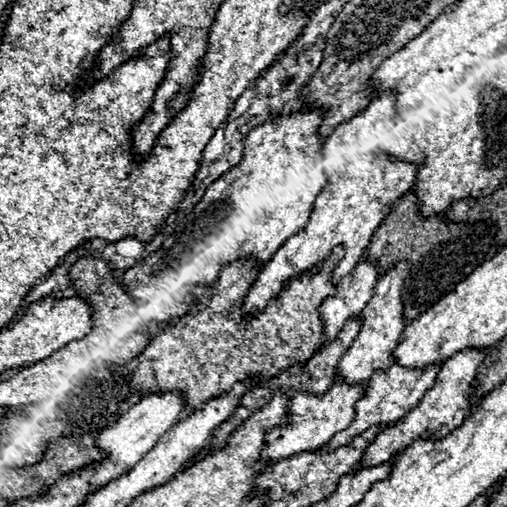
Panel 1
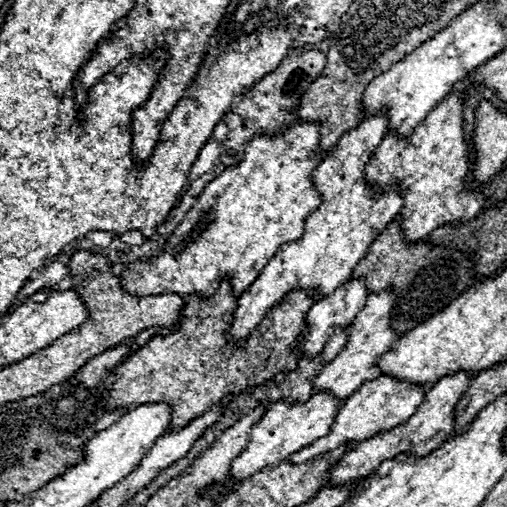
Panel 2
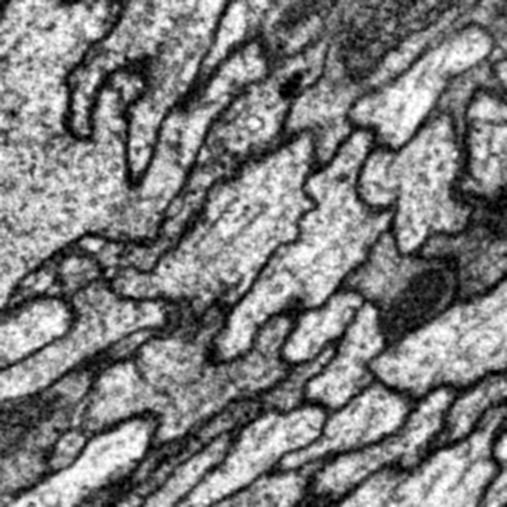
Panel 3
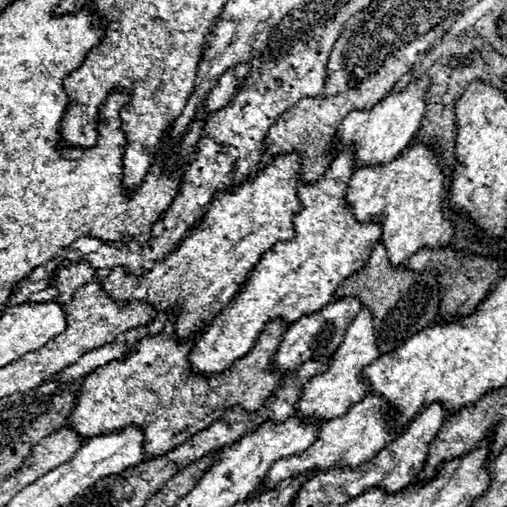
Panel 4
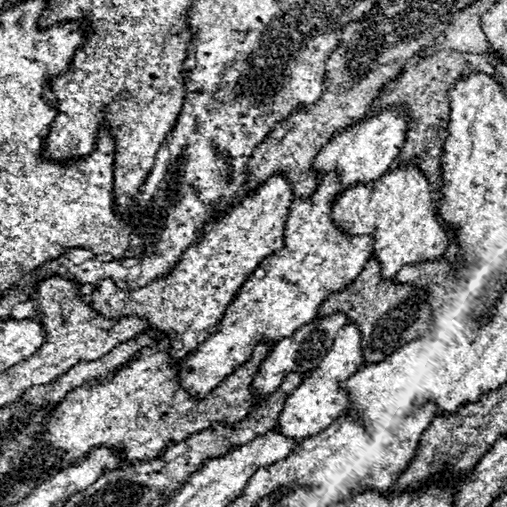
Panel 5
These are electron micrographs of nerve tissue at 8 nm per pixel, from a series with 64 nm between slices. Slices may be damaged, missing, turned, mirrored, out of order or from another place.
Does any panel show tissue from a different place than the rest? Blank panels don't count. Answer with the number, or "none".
none

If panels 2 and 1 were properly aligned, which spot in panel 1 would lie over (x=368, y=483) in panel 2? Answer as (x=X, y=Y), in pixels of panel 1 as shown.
(x=381, y=477)

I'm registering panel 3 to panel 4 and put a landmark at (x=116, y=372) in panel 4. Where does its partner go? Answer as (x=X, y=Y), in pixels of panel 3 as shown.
(x=116, y=375)

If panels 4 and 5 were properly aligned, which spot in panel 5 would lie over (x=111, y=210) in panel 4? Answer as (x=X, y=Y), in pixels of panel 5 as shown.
(x=106, y=217)

